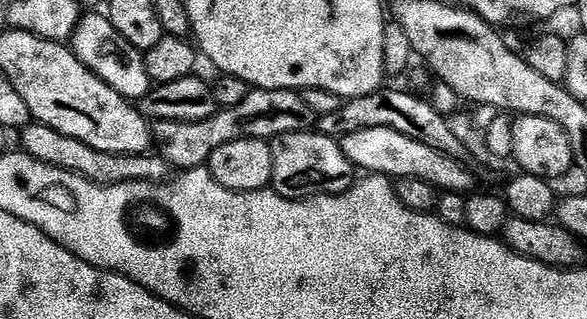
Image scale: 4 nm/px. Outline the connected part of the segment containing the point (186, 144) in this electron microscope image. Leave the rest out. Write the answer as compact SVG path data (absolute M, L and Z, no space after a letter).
M252 88L249 96L237 104L237 108L220 109L205 123L207 134L195 134L196 123L165 120L155 122L153 126L153 146L159 157L167 161L168 167L176 171L195 170L198 166L207 166L213 152L221 144L233 144L233 140L261 138L274 140L282 134L296 134L302 130L311 130L316 125L317 116L309 104L305 104L298 90L257 90Z

